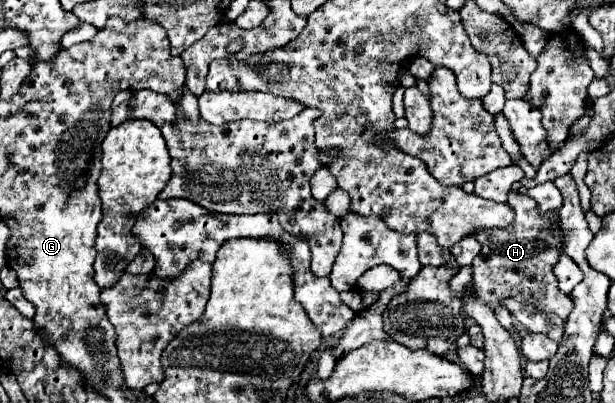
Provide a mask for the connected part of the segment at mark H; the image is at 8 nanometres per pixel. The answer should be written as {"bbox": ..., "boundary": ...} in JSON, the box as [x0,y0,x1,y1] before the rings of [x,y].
{"bbox":[472,192,574,320],"boundary":[[[510,192],[508,204],[516,214],[508,228],[490,228],[474,234],[482,244],[482,252],[472,262],[474,290],[478,292],[480,300],[486,300],[486,304],[498,304],[504,298],[514,298],[522,300],[524,304],[534,304],[542,312],[558,314],[566,320],[574,310],[574,300],[558,290],[558,280],[552,272],[560,252],[564,252],[562,230],[556,228],[556,234],[550,230],[550,220],[538,214],[536,202],[530,196]]]}

